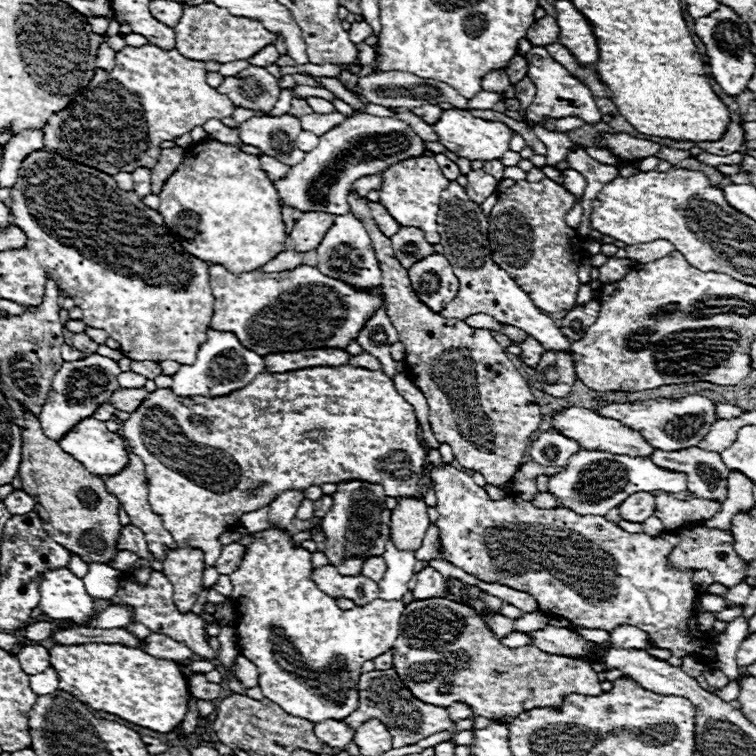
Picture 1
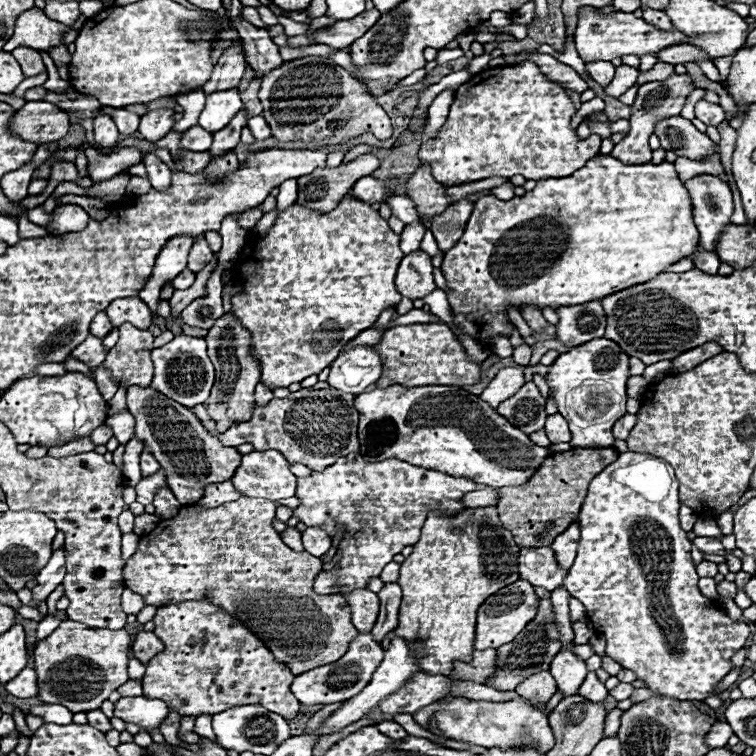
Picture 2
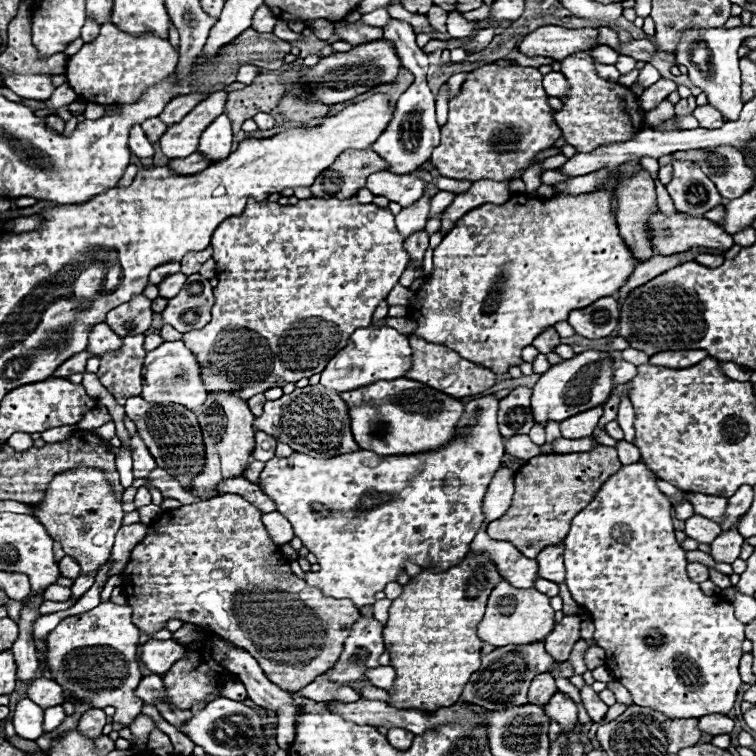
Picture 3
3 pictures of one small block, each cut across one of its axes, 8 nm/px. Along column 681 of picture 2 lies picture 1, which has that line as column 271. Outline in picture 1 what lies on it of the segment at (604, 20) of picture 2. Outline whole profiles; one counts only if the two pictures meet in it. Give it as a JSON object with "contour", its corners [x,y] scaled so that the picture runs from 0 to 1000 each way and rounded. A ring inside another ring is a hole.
{"contour":[[[270,3],[262,8],[241,8],[241,24],[230,34],[233,48],[233,66],[254,79],[283,79],[291,85],[310,82],[310,79],[328,79],[333,71],[344,69],[349,61],[360,58],[365,53],[365,45],[349,37],[347,29],[323,24],[323,21],[307,21],[299,11],[291,11],[280,3]]]}

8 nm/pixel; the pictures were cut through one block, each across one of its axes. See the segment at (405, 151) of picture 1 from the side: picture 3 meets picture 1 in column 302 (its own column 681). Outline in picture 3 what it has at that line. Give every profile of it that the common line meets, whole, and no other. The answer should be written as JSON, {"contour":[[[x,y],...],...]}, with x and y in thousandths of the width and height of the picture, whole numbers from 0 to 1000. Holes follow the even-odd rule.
{"contour":[[[889,212],[889,222],[889,241],[881,243],[881,251],[894,278],[929,286],[952,270],[955,259],[950,257],[942,238],[921,217],[907,212]]]}

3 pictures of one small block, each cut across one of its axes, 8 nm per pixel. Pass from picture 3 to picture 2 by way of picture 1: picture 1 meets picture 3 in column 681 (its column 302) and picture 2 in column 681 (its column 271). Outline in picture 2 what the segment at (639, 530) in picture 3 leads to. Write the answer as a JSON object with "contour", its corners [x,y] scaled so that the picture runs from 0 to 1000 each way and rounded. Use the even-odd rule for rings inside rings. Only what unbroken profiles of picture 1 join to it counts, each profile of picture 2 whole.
{"contour":[[[833,595],[820,598],[817,606],[780,638],[778,656],[765,683],[770,704],[765,735],[746,775],[775,802],[775,812],[788,836],[802,841],[799,868],[815,873],[828,886],[839,886],[844,899],[881,923],[934,926],[944,907],[968,886],[966,870],[971,860],[987,852],[992,828],[981,820],[971,823],[960,810],[950,807],[942,794],[926,786],[923,759],[913,738],[915,717],[899,698],[897,672],[897,635],[876,606]]]}

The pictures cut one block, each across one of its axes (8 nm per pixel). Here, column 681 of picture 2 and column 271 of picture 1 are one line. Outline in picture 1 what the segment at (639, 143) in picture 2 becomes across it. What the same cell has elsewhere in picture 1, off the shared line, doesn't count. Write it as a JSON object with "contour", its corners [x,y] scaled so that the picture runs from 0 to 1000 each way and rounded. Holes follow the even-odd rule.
{"contour":[[[331,87],[315,101],[296,103],[291,124],[299,124],[307,135],[312,135],[312,140],[357,148],[370,130],[370,114],[352,90]]]}

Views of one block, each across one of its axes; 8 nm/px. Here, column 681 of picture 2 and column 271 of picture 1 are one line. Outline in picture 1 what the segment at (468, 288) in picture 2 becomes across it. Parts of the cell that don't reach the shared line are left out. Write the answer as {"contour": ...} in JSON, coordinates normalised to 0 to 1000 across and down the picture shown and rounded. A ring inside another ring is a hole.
{"contour":[[[275,183],[246,198],[241,220],[222,235],[222,241],[217,241],[214,254],[209,259],[212,259],[209,280],[214,283],[220,299],[233,312],[241,315],[241,328],[249,336],[270,347],[291,347],[294,352],[302,352],[302,357],[320,362],[344,357],[349,349],[354,349],[360,341],[365,341],[370,333],[378,331],[381,312],[370,280],[373,267],[362,241],[344,222],[341,206],[325,204],[302,190]]]}

